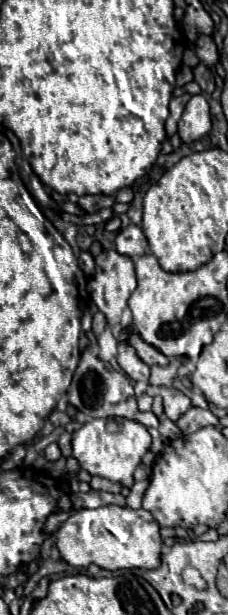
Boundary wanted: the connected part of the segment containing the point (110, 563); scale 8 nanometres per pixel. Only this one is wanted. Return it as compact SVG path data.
M106 505L98 509L80 509L58 531L56 547L66 563L74 567L98 565L102 569L156 569L160 567L162 537L160 525L146 509L130 509L118 505Z

